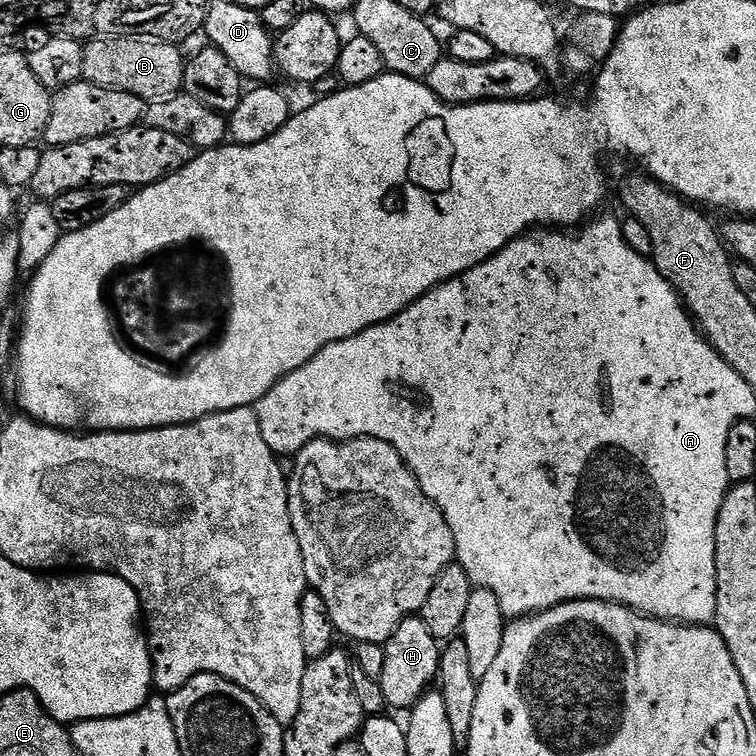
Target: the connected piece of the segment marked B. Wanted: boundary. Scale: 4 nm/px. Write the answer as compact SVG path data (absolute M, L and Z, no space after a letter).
M96 36L84 44L84 80L115 92L134 94L146 102L181 95L186 56L168 40L141 36Z

